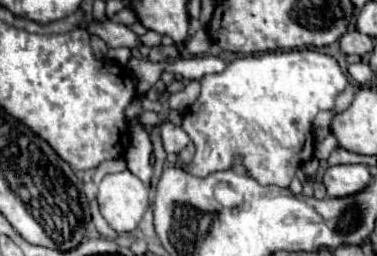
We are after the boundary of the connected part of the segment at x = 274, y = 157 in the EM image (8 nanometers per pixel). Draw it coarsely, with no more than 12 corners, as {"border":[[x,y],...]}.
{"border":[[317,50],[203,76],[187,172],[287,188],[347,76]]}

